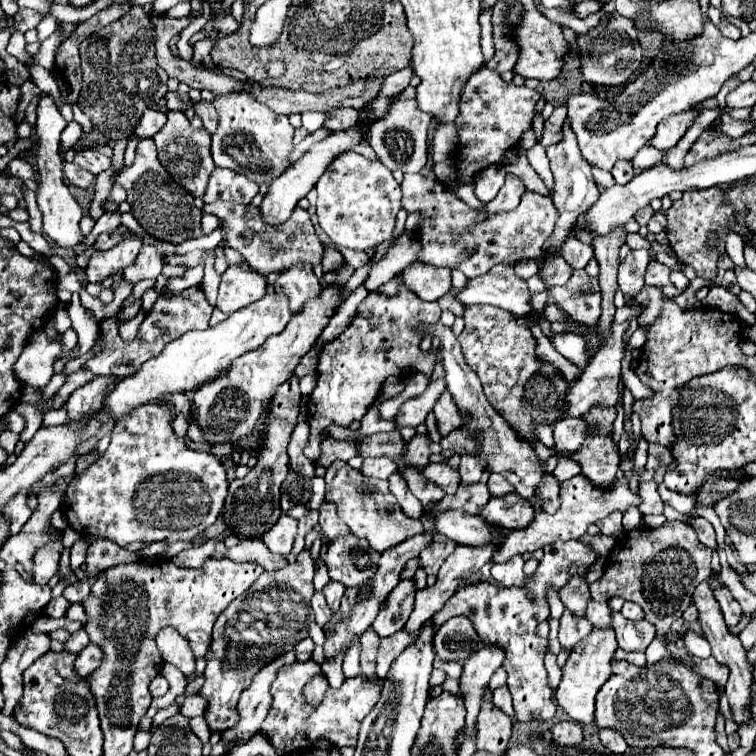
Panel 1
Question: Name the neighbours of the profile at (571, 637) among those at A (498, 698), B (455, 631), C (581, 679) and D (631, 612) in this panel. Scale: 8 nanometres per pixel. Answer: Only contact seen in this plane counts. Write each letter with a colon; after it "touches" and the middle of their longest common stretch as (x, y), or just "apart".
A: apart
B: apart
C: touches (582, 640)
D: apart

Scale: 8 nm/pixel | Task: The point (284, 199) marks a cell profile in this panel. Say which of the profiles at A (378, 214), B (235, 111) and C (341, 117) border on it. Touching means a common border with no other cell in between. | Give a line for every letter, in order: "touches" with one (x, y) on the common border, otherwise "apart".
A: touches (328, 164)
B: touches (283, 173)
C: touches (344, 129)

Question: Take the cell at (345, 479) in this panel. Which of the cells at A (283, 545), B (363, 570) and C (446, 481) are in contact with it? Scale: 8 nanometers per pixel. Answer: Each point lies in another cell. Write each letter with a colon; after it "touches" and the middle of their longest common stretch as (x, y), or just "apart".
A: apart
B: touches (367, 542)
C: apart

